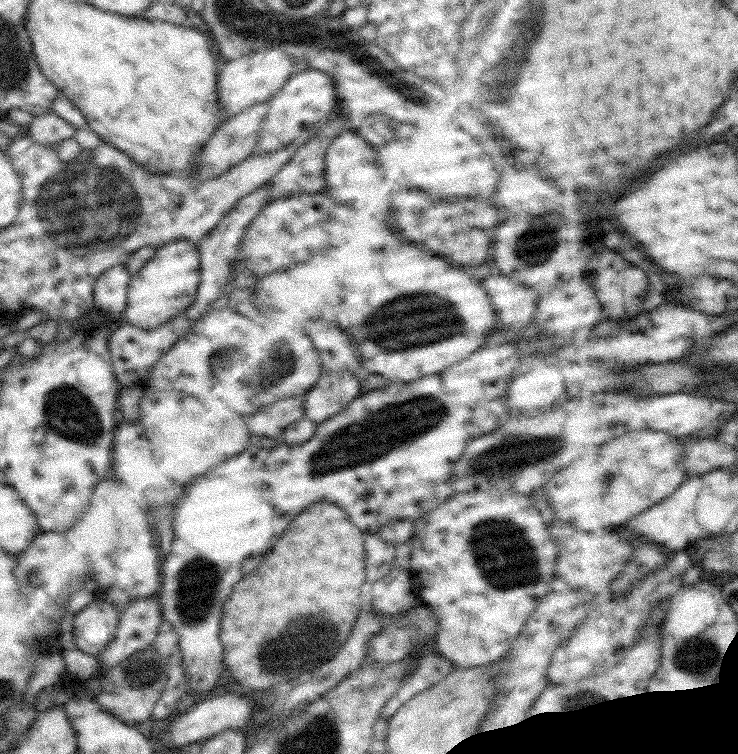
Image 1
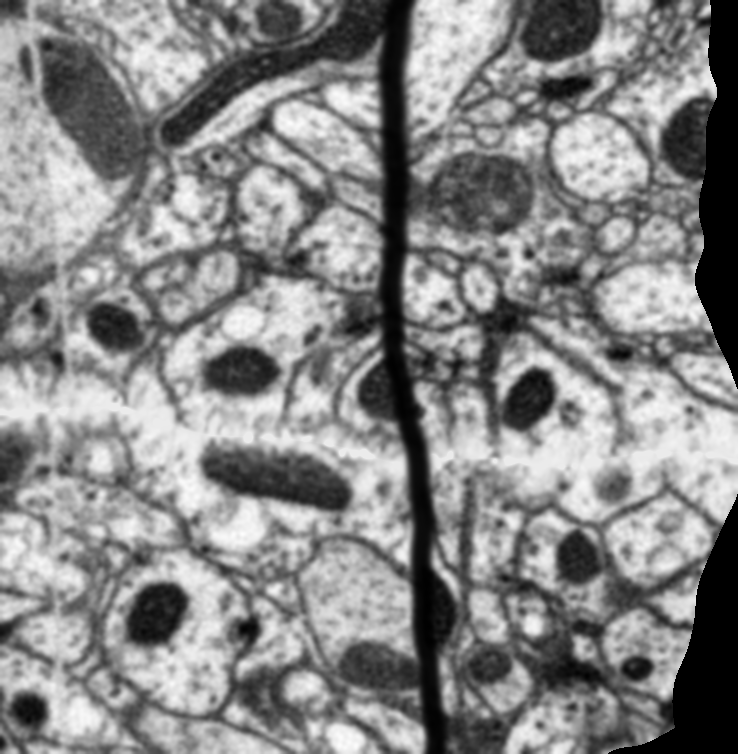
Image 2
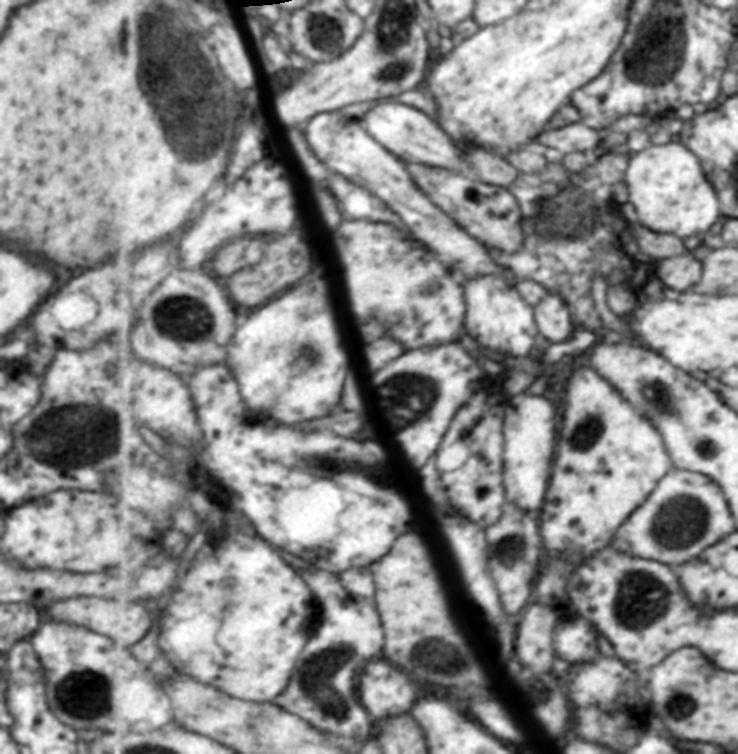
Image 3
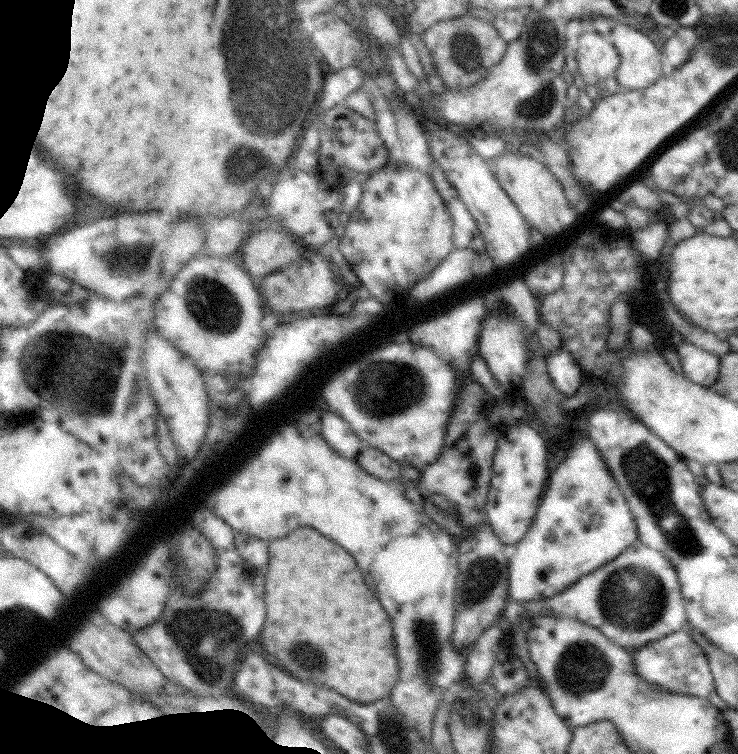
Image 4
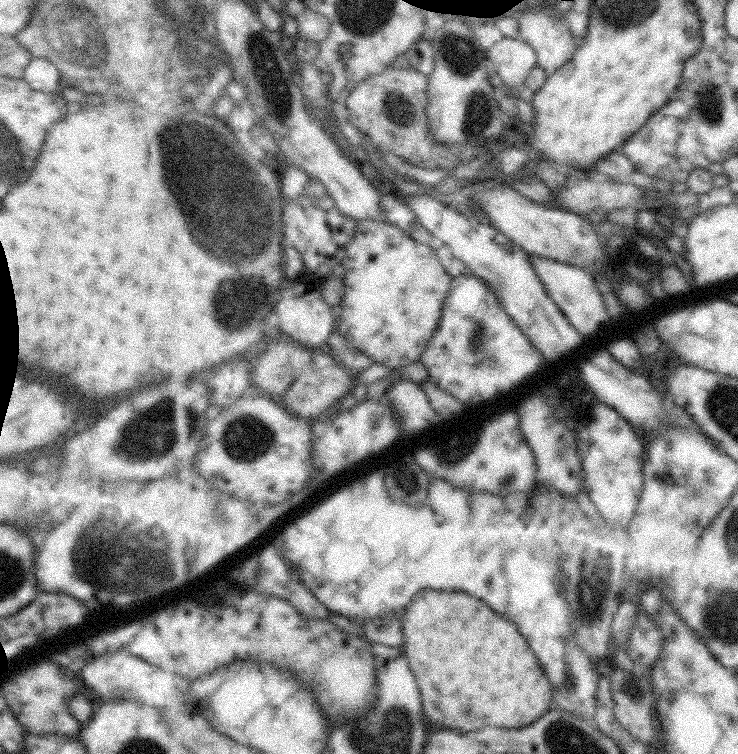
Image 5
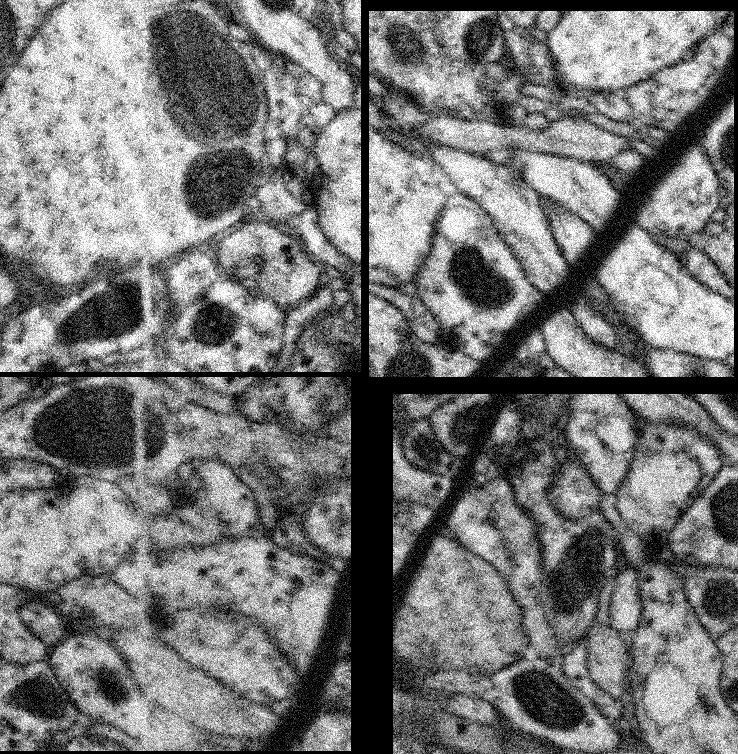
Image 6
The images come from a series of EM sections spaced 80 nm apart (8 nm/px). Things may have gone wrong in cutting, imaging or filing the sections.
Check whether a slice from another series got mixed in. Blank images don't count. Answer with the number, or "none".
none

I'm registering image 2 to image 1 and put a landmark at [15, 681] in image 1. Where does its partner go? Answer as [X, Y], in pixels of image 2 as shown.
[625, 663]

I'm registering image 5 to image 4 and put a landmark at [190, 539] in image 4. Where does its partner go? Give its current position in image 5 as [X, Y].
[335, 654]

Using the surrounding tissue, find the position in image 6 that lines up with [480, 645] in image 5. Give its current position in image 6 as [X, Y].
[458, 592]

